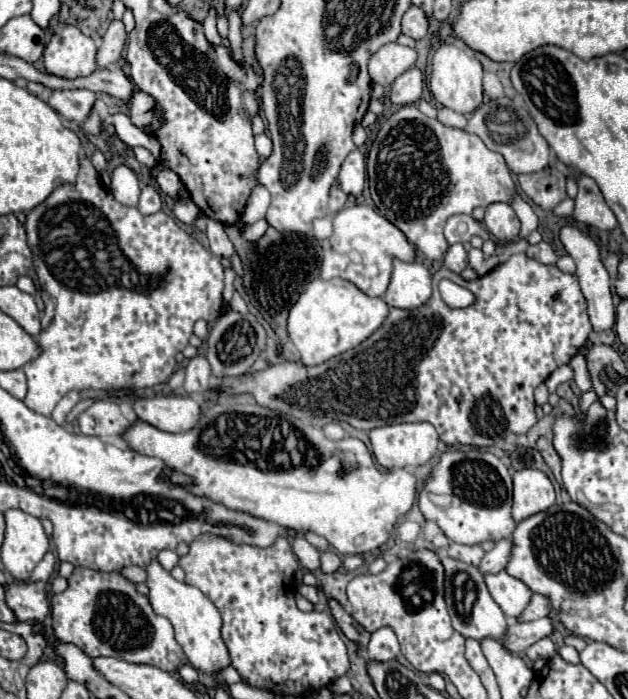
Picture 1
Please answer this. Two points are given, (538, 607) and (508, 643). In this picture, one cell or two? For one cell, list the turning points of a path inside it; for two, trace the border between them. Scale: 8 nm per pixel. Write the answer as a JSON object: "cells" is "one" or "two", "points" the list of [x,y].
{"cells":"two","points":[[515,621],[529,622],[537,619],[542,619],[543,617],[551,616]]}

